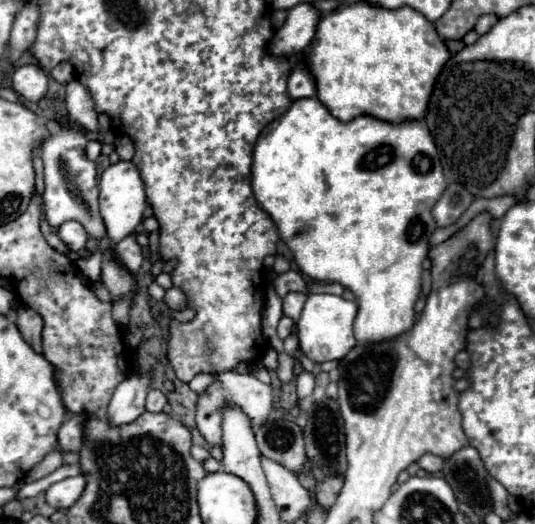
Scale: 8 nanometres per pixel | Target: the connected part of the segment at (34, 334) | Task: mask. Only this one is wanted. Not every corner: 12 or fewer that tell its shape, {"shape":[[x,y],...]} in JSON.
{"shape":[[28,306],[16,310],[16,326],[36,354],[42,354],[42,318]]}

